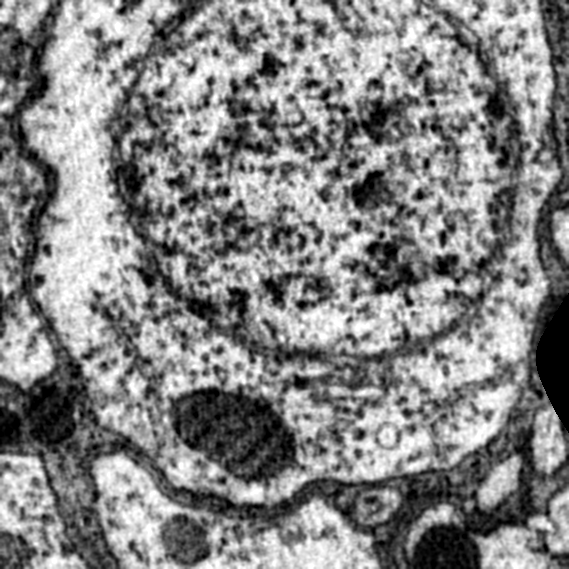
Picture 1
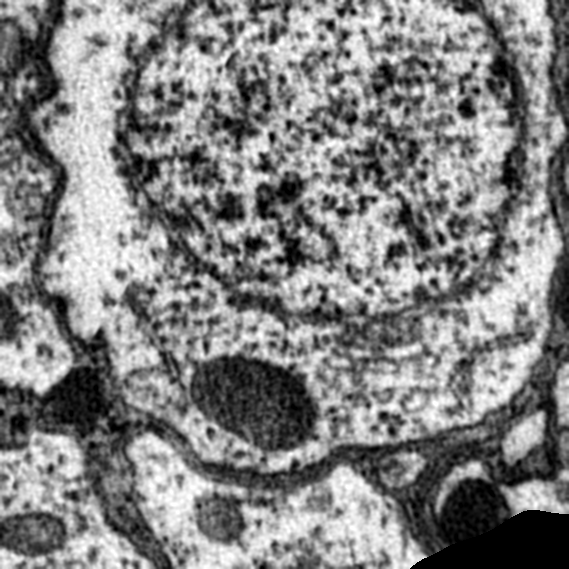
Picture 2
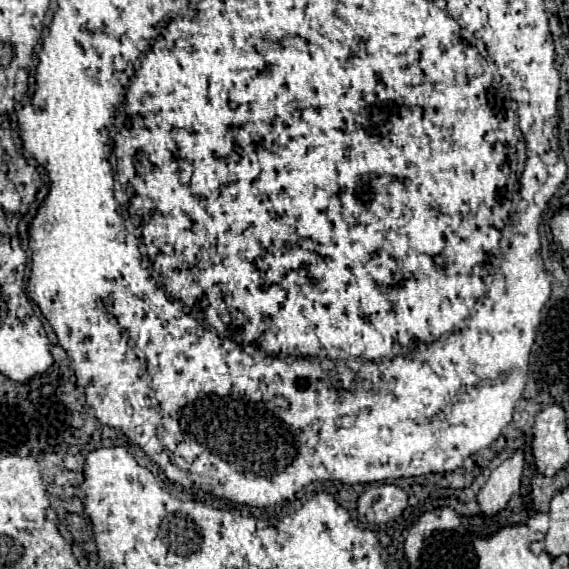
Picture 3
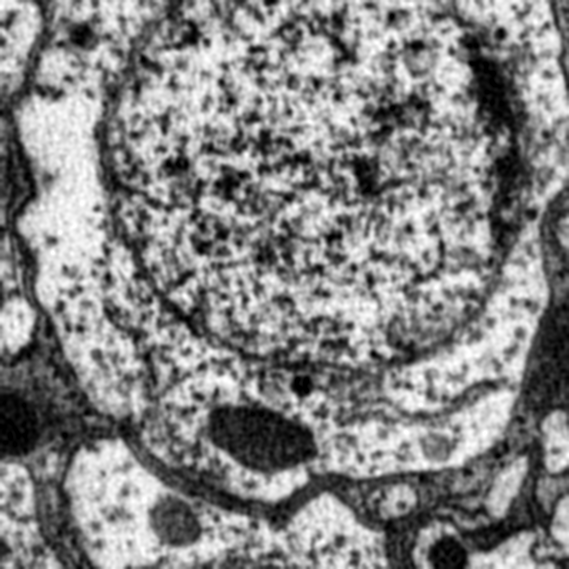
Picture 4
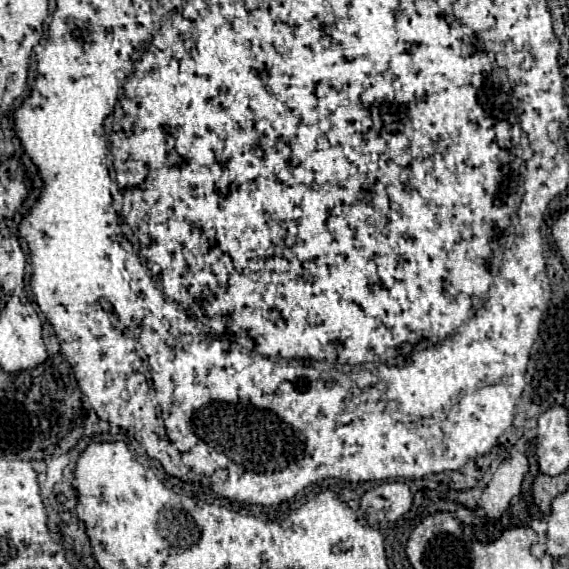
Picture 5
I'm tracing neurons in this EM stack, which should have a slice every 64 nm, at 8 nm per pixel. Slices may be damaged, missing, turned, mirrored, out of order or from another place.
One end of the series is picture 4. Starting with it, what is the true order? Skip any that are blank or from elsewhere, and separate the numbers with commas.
4, 5, 3, 1, 2

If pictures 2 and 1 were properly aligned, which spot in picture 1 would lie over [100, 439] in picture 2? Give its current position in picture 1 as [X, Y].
[74, 462]

